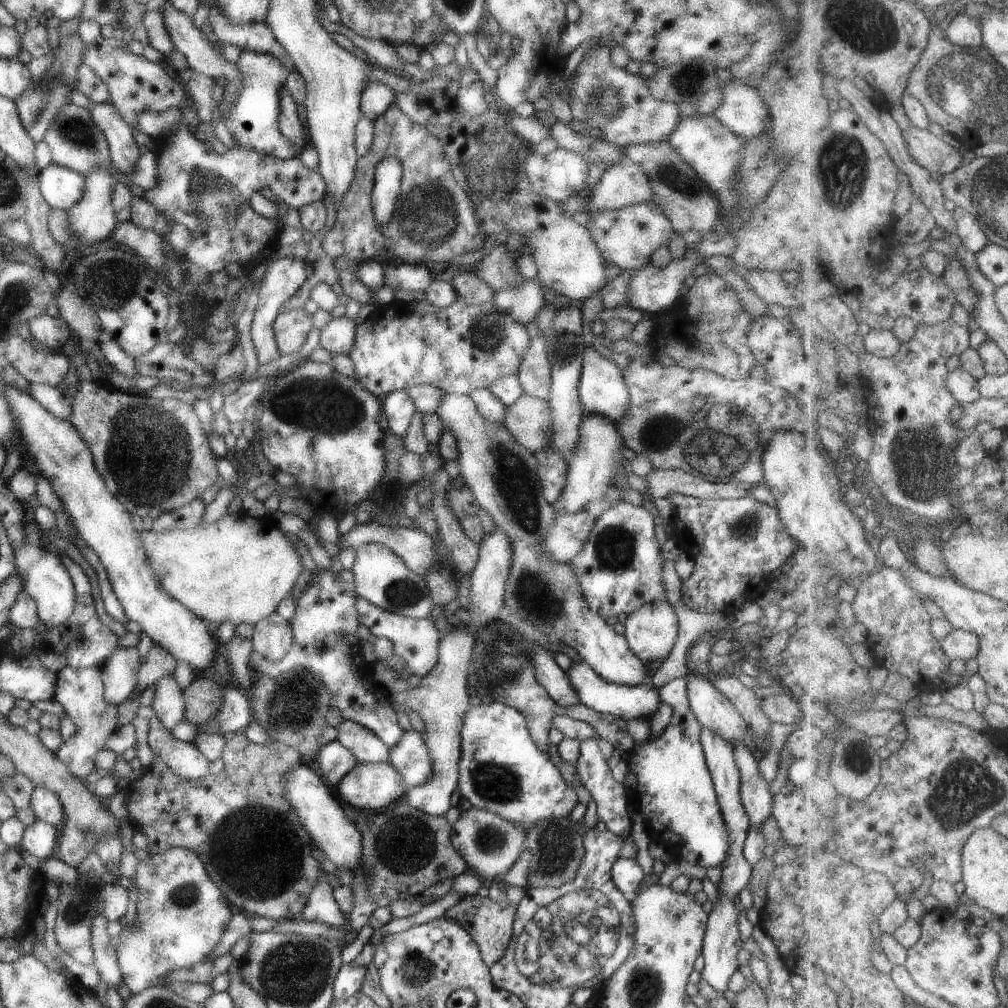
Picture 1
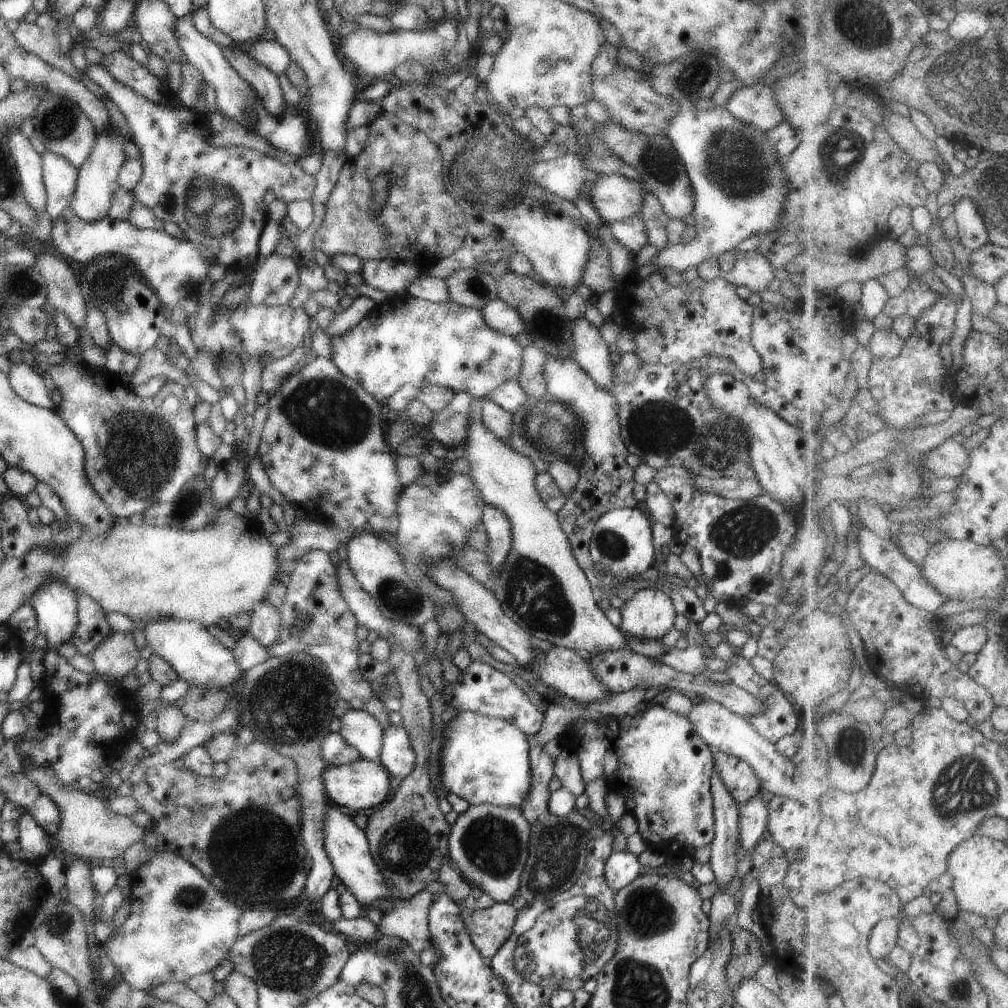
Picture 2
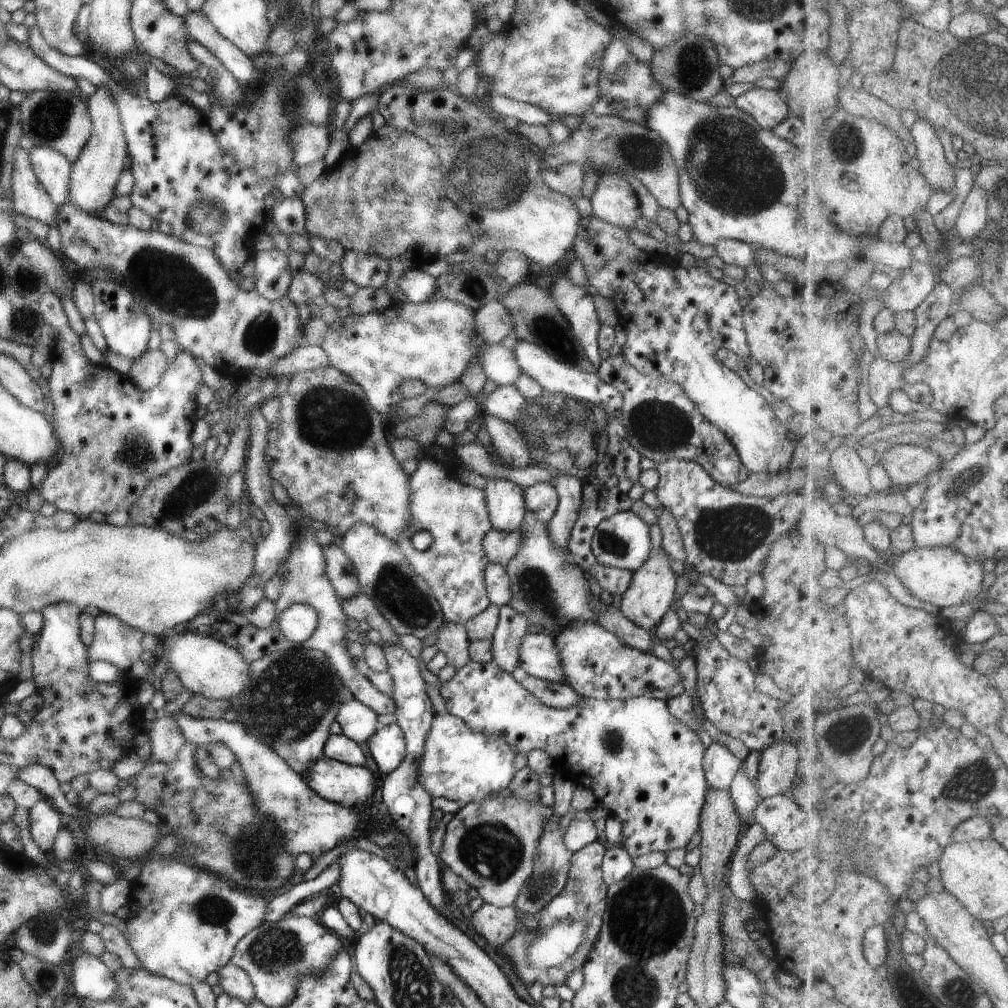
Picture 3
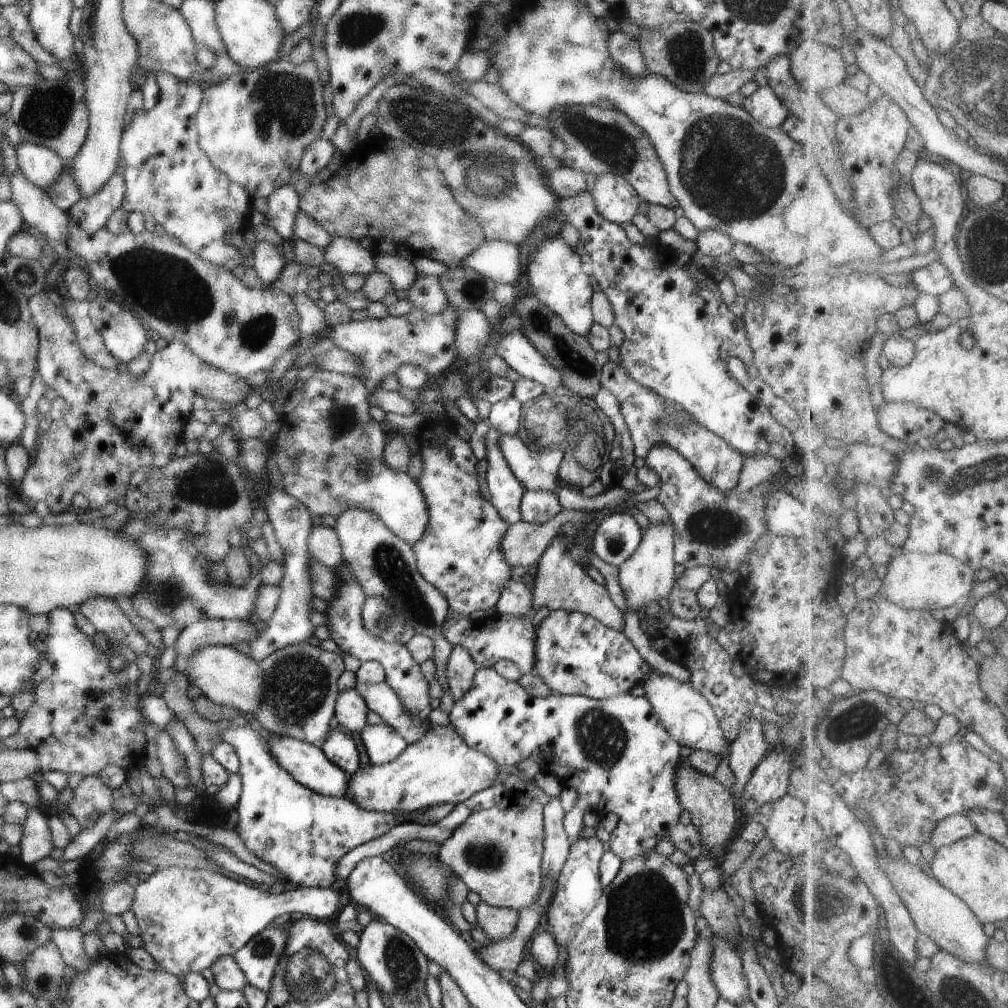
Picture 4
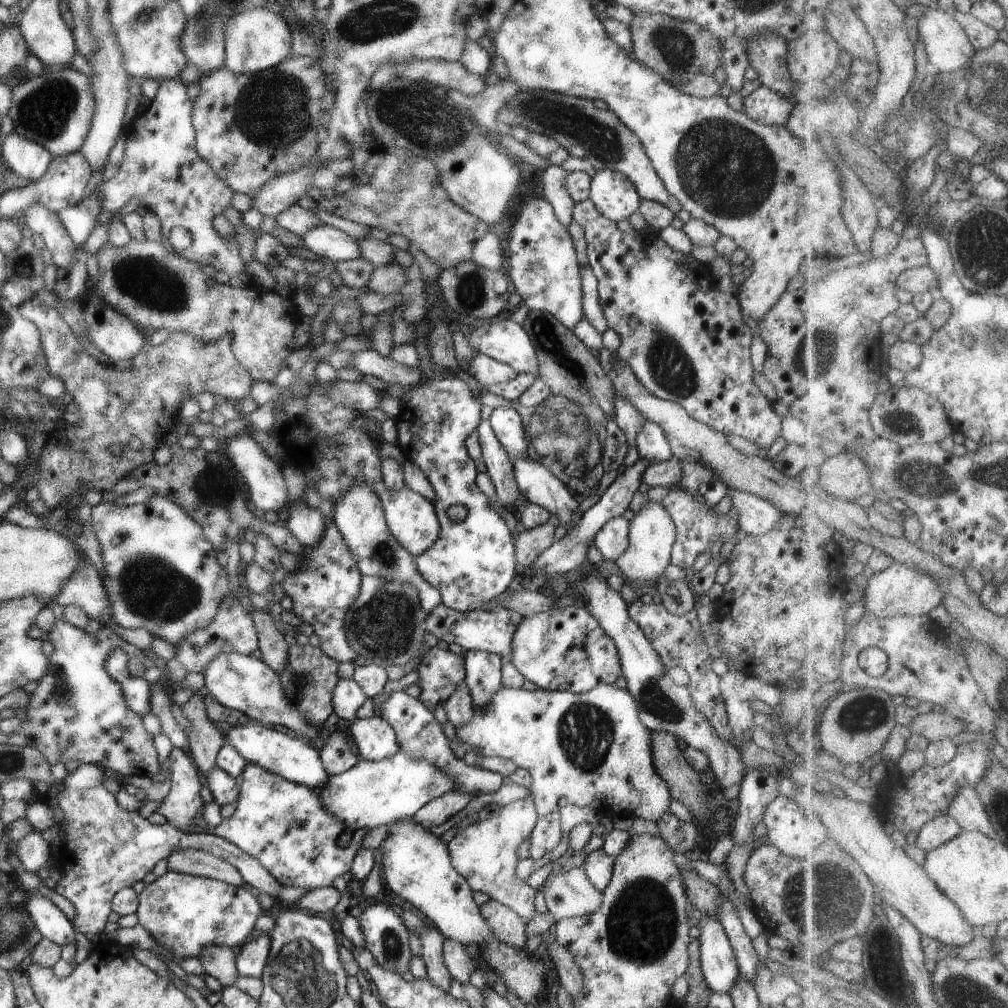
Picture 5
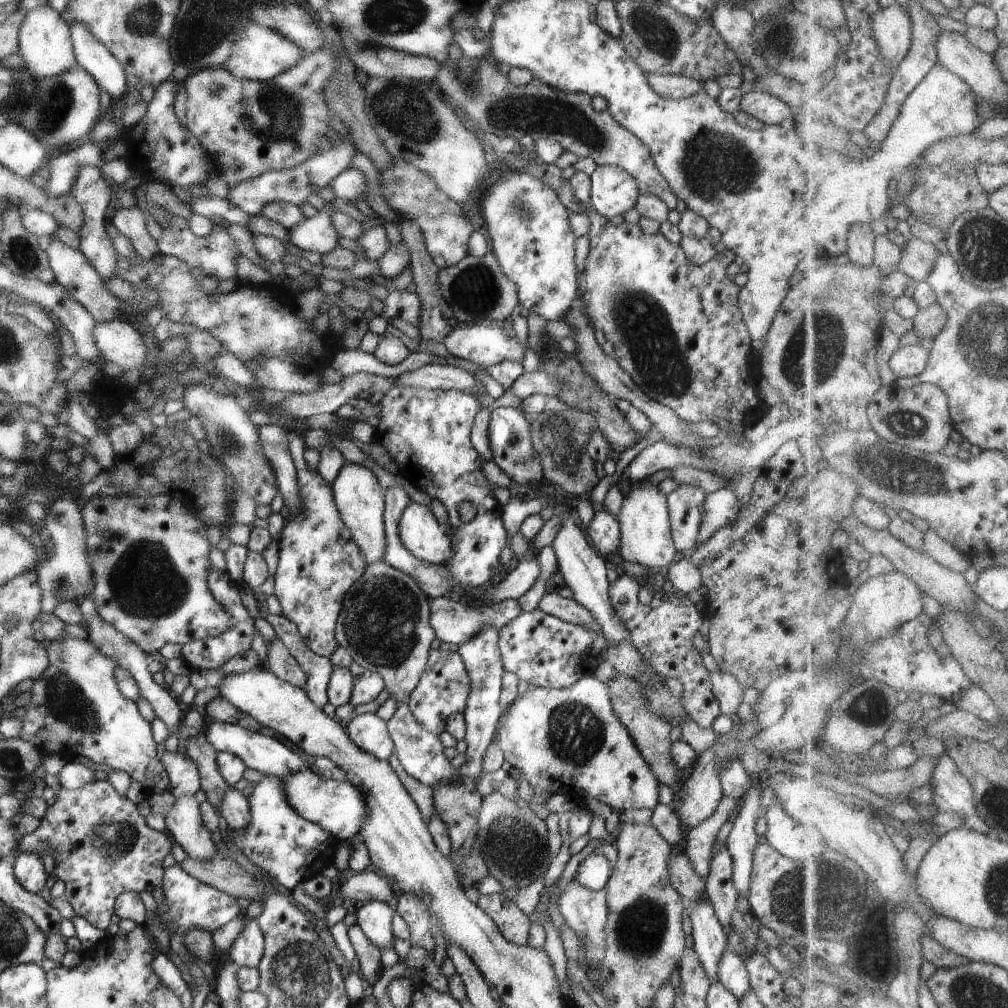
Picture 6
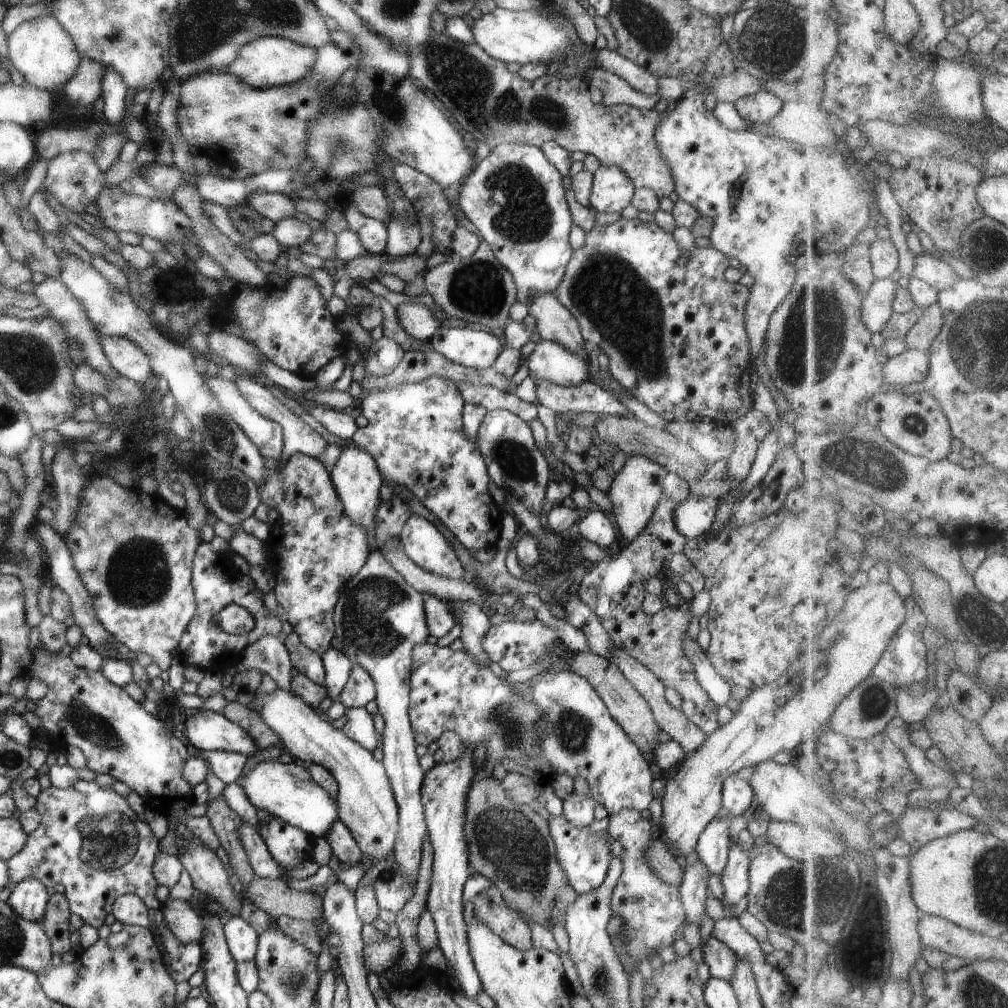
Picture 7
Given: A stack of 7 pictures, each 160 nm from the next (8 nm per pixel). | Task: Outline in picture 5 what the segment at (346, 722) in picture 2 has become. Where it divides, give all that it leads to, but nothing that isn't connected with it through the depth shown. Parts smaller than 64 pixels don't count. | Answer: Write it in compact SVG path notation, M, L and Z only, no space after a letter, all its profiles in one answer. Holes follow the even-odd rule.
M353 678L340 679L331 696L333 712L340 719L353 723L357 719L358 709L367 699L364 690L354 682Z

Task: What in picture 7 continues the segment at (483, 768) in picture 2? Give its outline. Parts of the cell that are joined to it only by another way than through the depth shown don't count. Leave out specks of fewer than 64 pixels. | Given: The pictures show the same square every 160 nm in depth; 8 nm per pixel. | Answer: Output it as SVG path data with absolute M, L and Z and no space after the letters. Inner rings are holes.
M262 761L250 768L243 768L237 782L252 806L266 810L272 817L279 818L288 826L299 828L314 837L324 837L327 830L340 821L335 797L329 795L306 769L304 763L294 761L284 764L280 761Z

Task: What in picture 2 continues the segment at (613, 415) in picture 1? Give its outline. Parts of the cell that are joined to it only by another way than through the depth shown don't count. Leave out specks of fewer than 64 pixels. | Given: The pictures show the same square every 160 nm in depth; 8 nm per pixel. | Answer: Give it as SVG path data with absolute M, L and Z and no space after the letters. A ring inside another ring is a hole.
M578 317L572 328L573 360L590 375L593 382L609 389L613 382L614 364L610 361L609 344L586 317Z

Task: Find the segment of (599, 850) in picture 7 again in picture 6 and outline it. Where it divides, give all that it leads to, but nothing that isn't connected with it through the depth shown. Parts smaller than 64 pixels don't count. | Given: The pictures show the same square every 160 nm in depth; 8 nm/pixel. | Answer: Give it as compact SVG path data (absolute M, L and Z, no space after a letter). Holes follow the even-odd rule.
M591 854L579 864L575 881L589 890L600 891L606 887L612 866L606 856Z

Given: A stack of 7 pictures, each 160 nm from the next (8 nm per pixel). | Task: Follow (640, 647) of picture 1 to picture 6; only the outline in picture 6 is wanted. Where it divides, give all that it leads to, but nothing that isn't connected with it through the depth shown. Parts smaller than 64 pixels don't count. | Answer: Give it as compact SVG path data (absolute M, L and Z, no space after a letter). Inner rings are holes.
M646 481L632 483L630 493L624 497L620 514L615 518L620 522L620 556L623 560L648 566L652 571L665 571L679 557L679 553L672 539L666 496L658 486L646 484Z

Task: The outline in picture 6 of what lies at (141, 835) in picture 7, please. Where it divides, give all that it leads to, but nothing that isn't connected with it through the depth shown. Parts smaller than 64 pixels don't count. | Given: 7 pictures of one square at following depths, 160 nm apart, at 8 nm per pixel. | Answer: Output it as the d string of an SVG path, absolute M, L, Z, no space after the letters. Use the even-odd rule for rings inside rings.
M92 780L87 782L82 788L79 789L65 789L62 787L55 794L55 801L50 805L47 805L48 810L41 818L38 828L30 834L24 835L20 838L15 850L14 857L24 853L35 853L42 858L45 852L50 851L52 858L54 859L54 870L53 874L56 874L60 880L65 881L65 894L64 898L68 900L70 906L74 908L76 916L85 918L90 924L93 924L96 928L102 929L107 932L108 926L110 926L110 918L113 914L113 906L115 898L122 894L124 891L134 891L135 893L140 892L152 892L154 888L162 888L161 884L163 881L162 877L162 860L166 858L167 854L171 853L172 842L165 832L154 830L146 824L146 819L140 815L137 805L132 803L128 797L121 795L108 781L96 781Z

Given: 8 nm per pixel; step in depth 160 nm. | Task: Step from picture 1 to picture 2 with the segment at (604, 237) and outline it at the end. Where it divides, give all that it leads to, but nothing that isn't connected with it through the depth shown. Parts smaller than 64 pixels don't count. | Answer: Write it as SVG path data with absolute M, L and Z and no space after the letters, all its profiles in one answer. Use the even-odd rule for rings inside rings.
M638 213L625 221L606 224L611 228L612 235L632 256L635 256L641 248L649 244L646 227L641 214Z

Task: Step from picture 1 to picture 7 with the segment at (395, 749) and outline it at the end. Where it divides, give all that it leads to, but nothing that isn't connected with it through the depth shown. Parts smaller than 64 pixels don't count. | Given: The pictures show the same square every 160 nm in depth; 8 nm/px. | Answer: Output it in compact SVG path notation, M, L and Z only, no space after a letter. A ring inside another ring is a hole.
M354 707L345 710L346 723L341 729L350 740L357 742L370 752L378 746L374 718L364 707Z

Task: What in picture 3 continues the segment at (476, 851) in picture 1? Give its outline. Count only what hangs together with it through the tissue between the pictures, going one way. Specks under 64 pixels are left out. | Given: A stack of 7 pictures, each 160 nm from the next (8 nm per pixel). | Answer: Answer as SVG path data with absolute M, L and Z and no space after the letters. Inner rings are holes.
M515 796L472 801L454 813L447 824L438 858L444 867L476 888L485 903L509 907L534 872L545 821L552 815L550 808L540 801L520 800Z

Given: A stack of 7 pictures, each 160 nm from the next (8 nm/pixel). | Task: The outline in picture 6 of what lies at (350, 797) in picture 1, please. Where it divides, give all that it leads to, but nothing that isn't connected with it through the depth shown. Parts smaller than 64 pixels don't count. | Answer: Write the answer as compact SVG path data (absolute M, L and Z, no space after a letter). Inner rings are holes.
M212 720L210 724L203 727L201 734L205 734L207 742L210 743L218 753L230 752L238 756L238 758L241 758L247 768L259 770L278 779L309 768L306 760L304 760L296 750L288 748L288 746L279 742L276 738L246 730L234 723Z

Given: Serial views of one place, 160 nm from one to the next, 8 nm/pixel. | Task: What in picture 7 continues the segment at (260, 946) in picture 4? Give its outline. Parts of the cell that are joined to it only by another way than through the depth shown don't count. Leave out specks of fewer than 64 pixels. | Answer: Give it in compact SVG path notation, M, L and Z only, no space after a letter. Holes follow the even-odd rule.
M228 916L223 923L223 933L236 962L249 961L255 957L259 934L243 917Z

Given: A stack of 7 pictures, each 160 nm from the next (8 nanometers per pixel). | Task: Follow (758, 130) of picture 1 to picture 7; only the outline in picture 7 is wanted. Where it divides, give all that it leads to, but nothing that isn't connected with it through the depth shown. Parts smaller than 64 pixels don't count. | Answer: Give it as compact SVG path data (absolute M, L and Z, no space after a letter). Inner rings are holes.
M763 90L746 95L733 102L739 115L746 122L754 124L768 122L782 110L783 104L783 100L780 100L774 93Z

